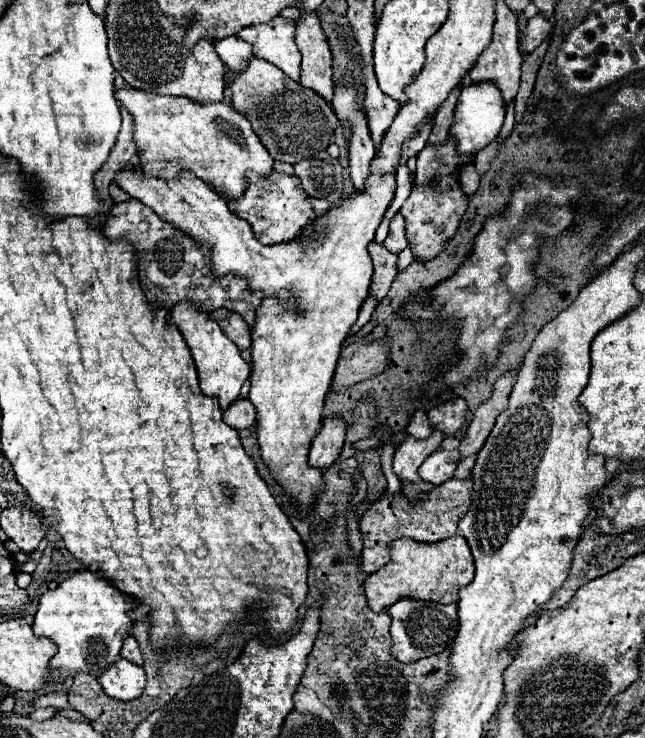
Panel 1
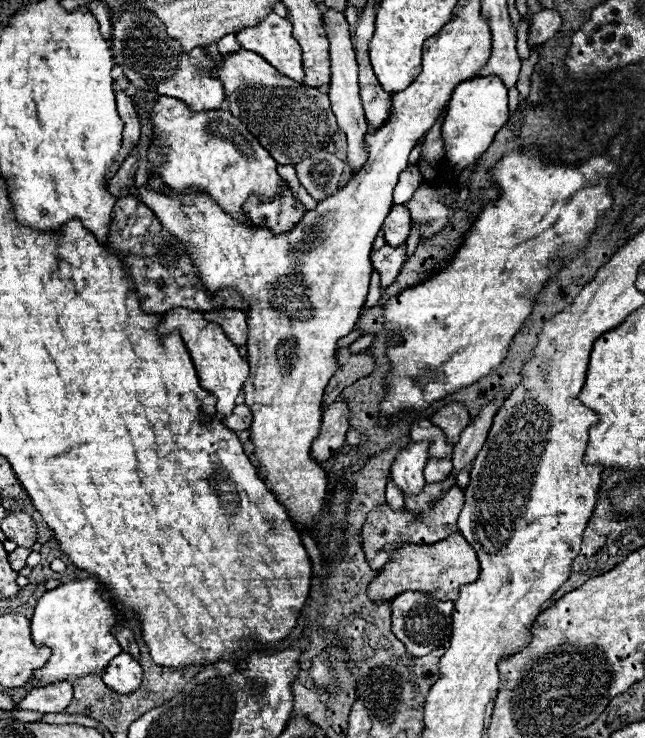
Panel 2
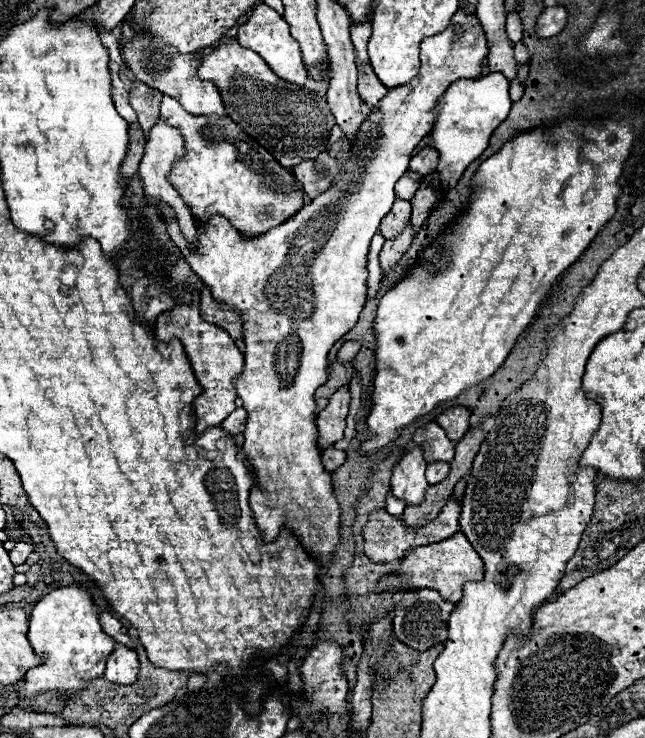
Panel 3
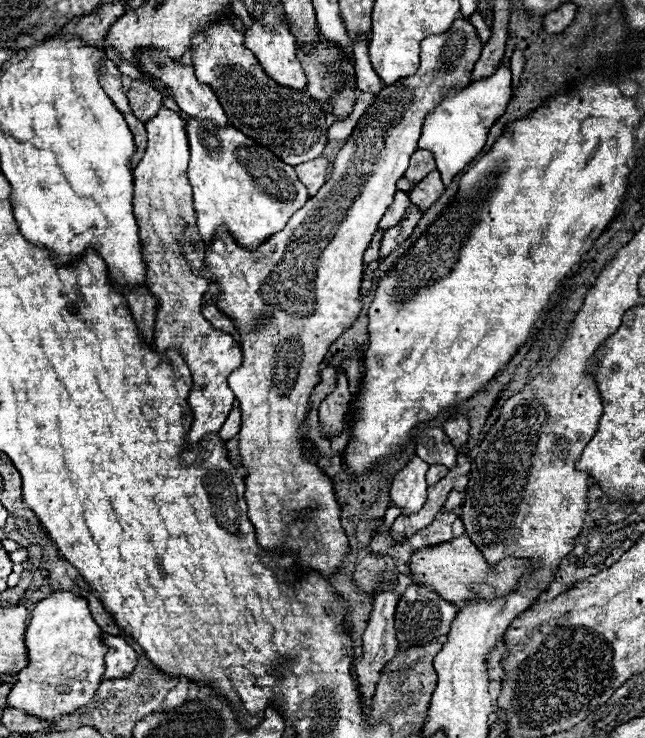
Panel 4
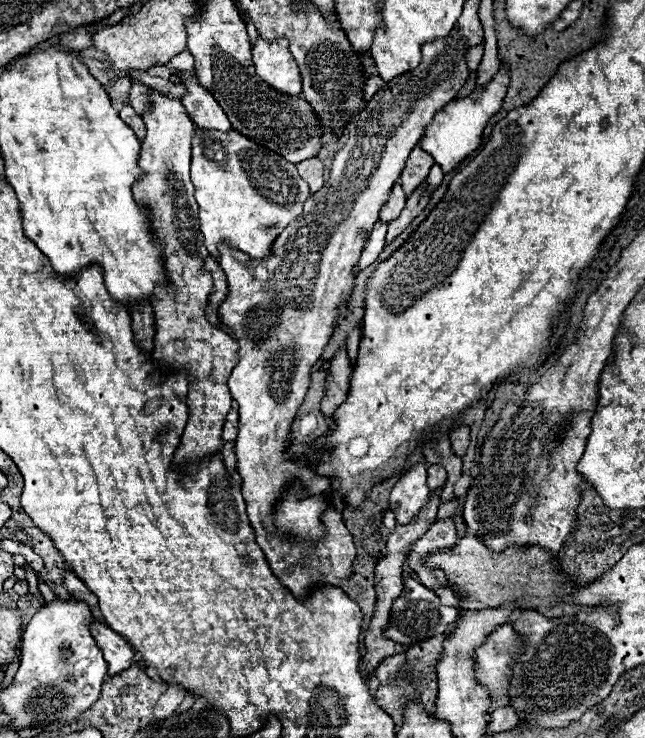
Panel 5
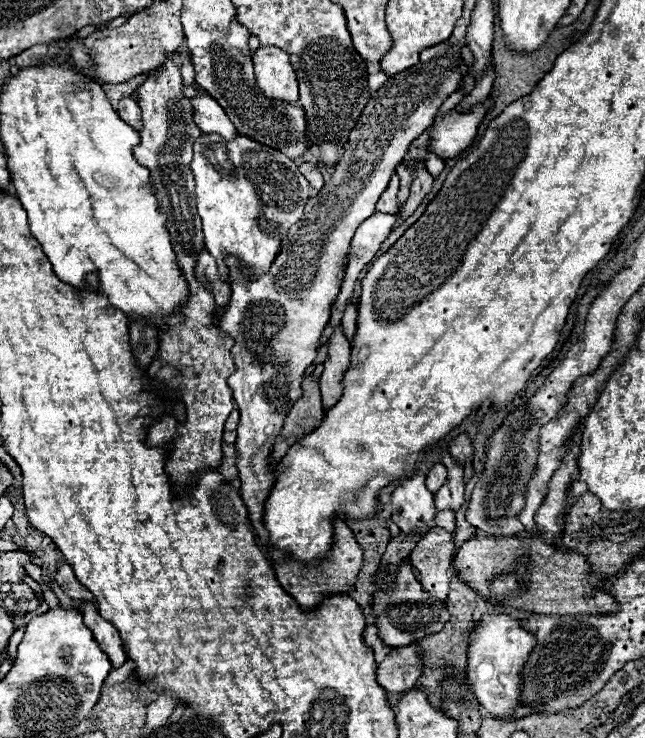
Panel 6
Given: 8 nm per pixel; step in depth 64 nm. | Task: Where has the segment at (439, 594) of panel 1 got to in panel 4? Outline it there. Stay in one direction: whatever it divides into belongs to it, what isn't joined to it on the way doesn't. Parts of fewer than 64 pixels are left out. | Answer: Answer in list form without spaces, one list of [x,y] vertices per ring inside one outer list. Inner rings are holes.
[[[462,534],[460,538],[454,538],[452,542],[444,542],[444,544],[430,546],[430,548],[416,552],[410,560],[410,570],[422,586],[428,586],[430,590],[438,592],[444,600],[454,602],[454,604],[464,604],[476,596],[476,592],[474,592],[476,584],[492,586],[496,598],[508,596],[510,592],[516,590],[518,580],[524,578],[528,572],[532,572],[532,564],[534,564],[534,560],[508,556],[508,558],[500,560],[498,564],[490,566],[484,560],[480,548],[474,546],[466,534]]]

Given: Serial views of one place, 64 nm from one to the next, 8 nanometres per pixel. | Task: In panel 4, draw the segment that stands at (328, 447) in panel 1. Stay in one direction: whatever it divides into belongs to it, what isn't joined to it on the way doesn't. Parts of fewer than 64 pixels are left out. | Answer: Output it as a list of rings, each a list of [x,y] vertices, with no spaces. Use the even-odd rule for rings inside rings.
[[[344,364],[338,366],[338,378],[336,378],[336,388],[330,392],[324,402],[320,404],[320,422],[322,422],[322,432],[326,438],[340,436],[344,428],[344,414],[348,408],[348,402],[352,400],[352,394],[348,390],[348,378]]]

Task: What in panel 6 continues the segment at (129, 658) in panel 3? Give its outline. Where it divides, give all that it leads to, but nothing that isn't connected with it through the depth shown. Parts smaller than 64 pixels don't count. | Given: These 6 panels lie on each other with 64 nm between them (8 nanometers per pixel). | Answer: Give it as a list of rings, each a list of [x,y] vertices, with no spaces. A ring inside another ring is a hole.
[[[76,602],[76,608],[80,608],[84,622],[92,630],[100,648],[108,654],[108,658],[112,662],[112,670],[120,668],[128,660],[128,654],[122,646],[122,640],[118,636],[118,630],[114,628],[114,624],[104,620],[92,602]]]

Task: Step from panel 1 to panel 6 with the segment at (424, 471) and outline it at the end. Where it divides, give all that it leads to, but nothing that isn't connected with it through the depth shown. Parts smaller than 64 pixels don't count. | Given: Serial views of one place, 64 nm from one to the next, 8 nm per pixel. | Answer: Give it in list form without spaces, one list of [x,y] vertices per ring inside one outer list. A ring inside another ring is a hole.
[[[436,464],[428,474],[426,474],[426,488],[434,494],[436,490],[440,490],[440,486],[446,482],[446,466]]]

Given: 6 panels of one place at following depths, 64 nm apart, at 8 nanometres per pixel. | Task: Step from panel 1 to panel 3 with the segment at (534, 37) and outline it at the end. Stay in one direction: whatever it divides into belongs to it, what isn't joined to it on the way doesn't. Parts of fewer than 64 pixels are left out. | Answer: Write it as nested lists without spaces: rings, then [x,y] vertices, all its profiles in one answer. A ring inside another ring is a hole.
[[[552,6],[552,8],[546,8],[542,12],[542,16],[538,18],[536,22],[536,32],[538,36],[542,38],[542,34],[548,38],[548,36],[556,36],[558,32],[562,32],[562,28],[566,26],[566,20],[568,20],[568,12],[564,6]]]

